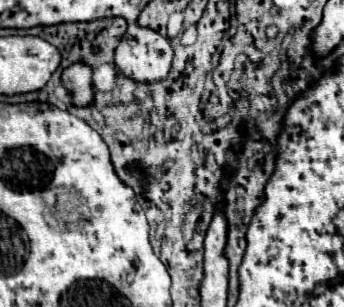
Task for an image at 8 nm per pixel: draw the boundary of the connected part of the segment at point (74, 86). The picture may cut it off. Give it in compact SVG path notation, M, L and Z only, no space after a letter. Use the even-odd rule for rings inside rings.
M74 63L68 69L64 69L62 83L72 93L74 105L84 107L84 105L92 103L94 87L90 83L90 77L92 77L92 69L88 65L84 65L84 63ZM88 97L90 97L90 101L88 101Z

